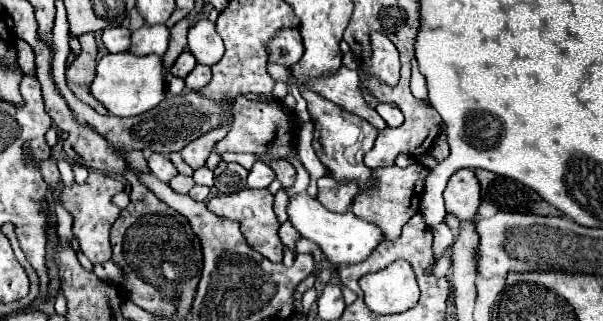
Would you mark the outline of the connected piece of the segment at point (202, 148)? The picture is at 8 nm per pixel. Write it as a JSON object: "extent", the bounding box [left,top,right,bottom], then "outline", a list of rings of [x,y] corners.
{"extent":[181,120,231,170],"outline":[[[227,120],[227,124],[219,124],[219,128],[213,128],[211,132],[207,132],[207,134],[199,136],[197,140],[193,140],[191,144],[187,144],[187,146],[181,150],[183,160],[185,160],[193,170],[201,168],[201,166],[205,164],[205,160],[209,158],[209,154],[211,154],[215,142],[219,142],[219,140],[229,132],[229,126],[231,126],[231,124],[229,124],[229,120]]]}

